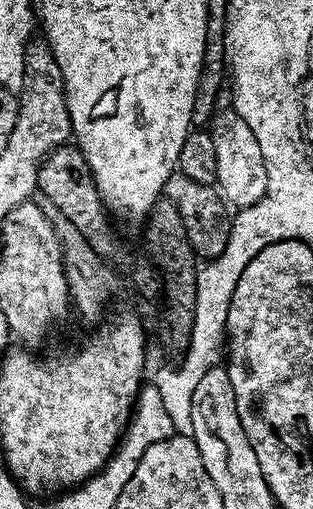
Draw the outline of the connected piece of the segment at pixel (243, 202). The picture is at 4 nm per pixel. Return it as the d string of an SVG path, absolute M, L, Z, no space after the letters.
M235 109L227 110L217 110L210 123L214 154L218 157L215 186L231 206L233 203L233 208L243 209L255 205L266 193L268 178L262 161L262 149L258 149L258 141L250 125L246 125L244 118Z

